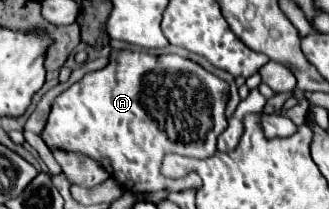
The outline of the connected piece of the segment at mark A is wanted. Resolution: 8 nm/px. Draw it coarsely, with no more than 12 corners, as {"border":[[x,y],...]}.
{"border":[[110,53],[52,105],[44,141],[128,193],[184,191],[228,83],[180,55]]}

